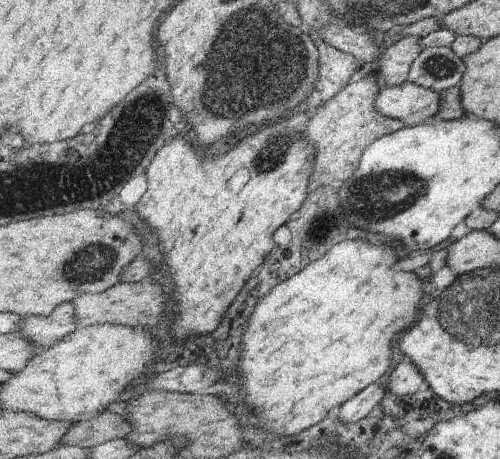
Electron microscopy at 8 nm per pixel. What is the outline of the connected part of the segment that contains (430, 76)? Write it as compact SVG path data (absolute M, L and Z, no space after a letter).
M451 47L424 48L422 54L411 66L407 82L416 83L424 88L432 89L438 93L460 85L465 73L463 59L457 57Z

